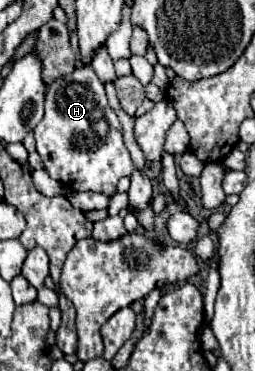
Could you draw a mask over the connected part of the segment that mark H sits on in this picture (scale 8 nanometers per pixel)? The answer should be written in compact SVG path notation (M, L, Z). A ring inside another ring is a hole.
M90 65L76 67L74 73L54 81L46 89L44 119L36 125L34 137L44 169L62 185L76 185L72 191L98 191L112 197L116 193L118 179L134 171L134 163L122 141L120 121L112 107L108 107L104 83L94 75ZM102 121L108 127L106 133L96 129Z

